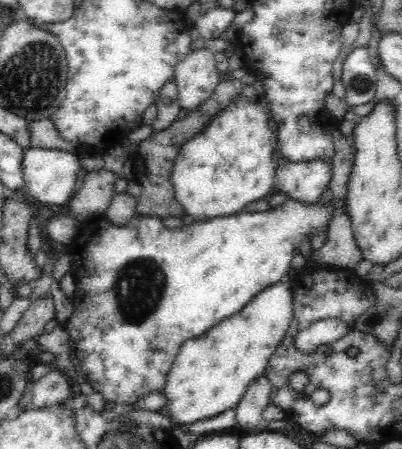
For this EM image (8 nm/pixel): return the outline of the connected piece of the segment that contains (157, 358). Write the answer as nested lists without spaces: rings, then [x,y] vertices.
[[[321,196],[318,202],[314,202],[310,206],[302,204],[290,197],[281,205],[270,209],[272,210],[266,212],[240,212],[231,216],[209,219],[205,222],[196,221],[193,225],[182,225],[176,228],[164,226],[160,217],[139,214],[135,215],[124,226],[112,225],[104,217],[83,224],[81,231],[64,248],[66,254],[71,258],[69,271],[78,282],[74,296],[70,299],[72,314],[64,323],[66,332],[70,337],[69,343],[72,347],[71,360],[74,369],[76,369],[76,378],[78,381],[85,381],[90,384],[96,392],[102,394],[104,400],[110,400],[116,406],[121,404],[134,404],[139,398],[151,392],[162,392],[166,382],[166,375],[173,365],[174,360],[177,358],[182,344],[188,340],[202,336],[206,330],[210,330],[212,326],[216,326],[224,318],[238,314],[238,311],[242,310],[246,306],[246,303],[250,302],[258,292],[262,292],[268,286],[272,286],[287,278],[287,274],[291,270],[290,262],[292,262],[294,250],[298,249],[302,239],[308,237],[310,240],[313,233],[318,230],[326,230],[328,222],[334,218],[333,200],[332,202],[328,202],[328,204],[323,204],[321,202]]]

